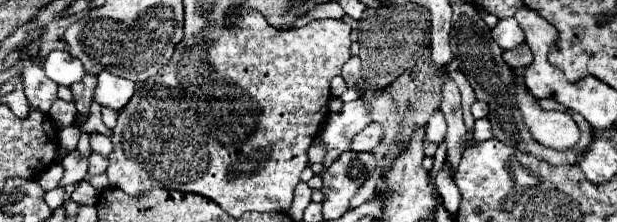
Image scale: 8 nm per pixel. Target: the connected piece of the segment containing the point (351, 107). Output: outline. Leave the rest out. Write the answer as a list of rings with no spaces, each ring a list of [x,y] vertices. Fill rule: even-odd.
[[[363,98],[343,104],[341,112],[331,112],[319,132],[319,140],[323,140],[327,146],[323,164],[331,166],[341,152],[351,150],[351,140],[355,138],[355,134],[359,134],[369,124],[371,114]]]

